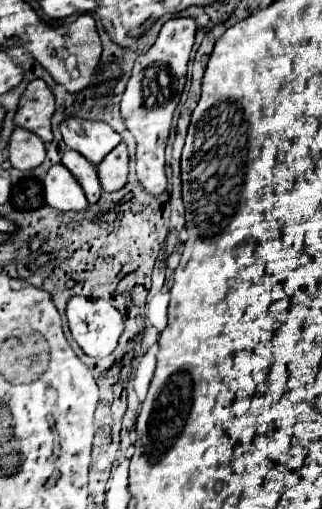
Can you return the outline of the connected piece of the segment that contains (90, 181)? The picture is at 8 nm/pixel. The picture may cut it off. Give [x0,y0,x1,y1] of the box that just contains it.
[62,150,102,204]

